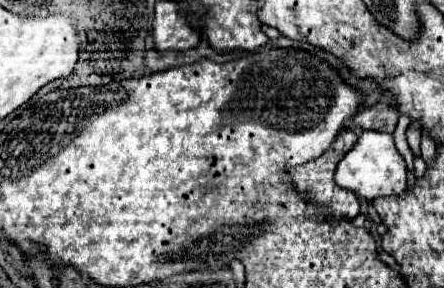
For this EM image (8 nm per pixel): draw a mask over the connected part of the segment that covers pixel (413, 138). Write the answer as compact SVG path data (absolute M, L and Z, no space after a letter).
M418 122L410 124L408 126L408 132L406 132L406 138L408 138L408 146L412 150L414 156L420 156L420 136L422 136L422 128Z

